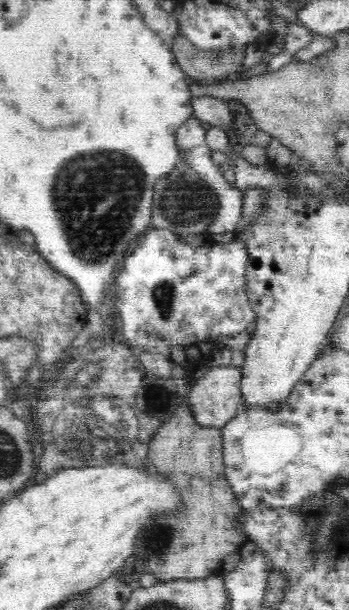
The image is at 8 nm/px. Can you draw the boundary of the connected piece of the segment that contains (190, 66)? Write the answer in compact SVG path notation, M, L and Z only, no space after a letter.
M175 37L172 54L191 80L220 82L222 77L233 77L243 70L242 59L246 48L223 48L218 52L202 52L188 42L188 37Z

